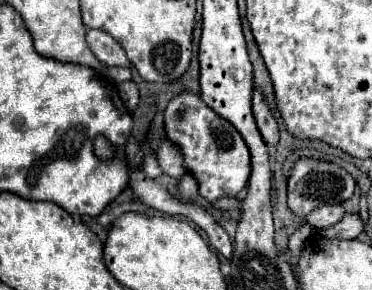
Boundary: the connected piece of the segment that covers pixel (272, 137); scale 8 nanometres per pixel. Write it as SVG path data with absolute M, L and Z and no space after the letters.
M254 90L252 110L254 110L256 126L258 126L264 142L270 144L270 146L276 146L278 144L278 124L276 124L276 118L272 116L272 112L270 112L270 108L268 108L260 90Z

